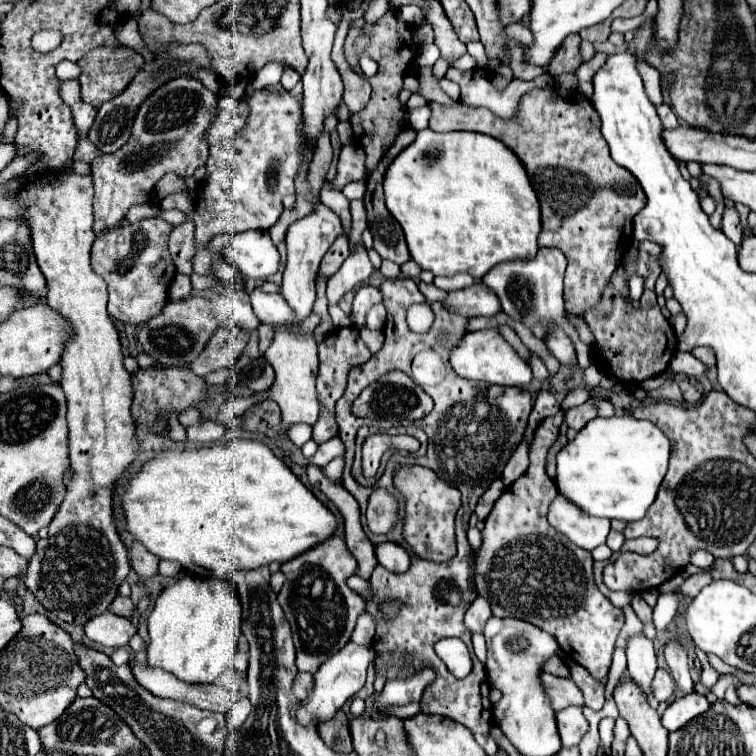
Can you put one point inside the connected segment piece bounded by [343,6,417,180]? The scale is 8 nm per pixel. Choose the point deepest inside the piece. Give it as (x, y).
(375, 127)

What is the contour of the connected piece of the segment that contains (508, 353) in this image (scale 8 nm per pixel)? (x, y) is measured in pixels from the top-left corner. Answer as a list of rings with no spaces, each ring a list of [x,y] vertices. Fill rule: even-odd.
[[[477,330],[469,332],[461,344],[451,352],[449,358],[453,370],[469,380],[481,380],[487,384],[499,384],[499,386],[527,386],[533,378],[531,368],[525,360],[519,358],[519,354],[505,342],[505,338],[499,334],[499,330]]]

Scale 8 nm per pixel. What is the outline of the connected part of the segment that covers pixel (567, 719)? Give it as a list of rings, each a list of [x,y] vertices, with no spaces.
[[[569,706],[561,712],[557,712],[557,726],[559,726],[559,736],[561,744],[565,748],[577,746],[585,732],[589,730],[589,722],[585,720],[583,712],[579,706]]]

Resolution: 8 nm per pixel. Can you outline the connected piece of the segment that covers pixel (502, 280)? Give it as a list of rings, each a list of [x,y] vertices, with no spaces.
[[[541,248],[537,252],[535,260],[529,262],[505,262],[497,264],[491,272],[485,274],[483,284],[489,286],[501,300],[503,312],[525,324],[527,328],[533,328],[537,322],[547,322],[547,334],[559,326],[565,330],[565,334],[577,334],[575,328],[565,318],[565,306],[563,306],[563,272],[565,272],[567,260],[561,250],[557,248]]]

